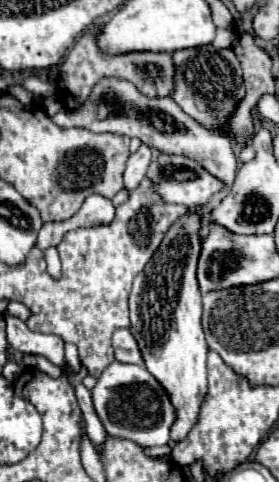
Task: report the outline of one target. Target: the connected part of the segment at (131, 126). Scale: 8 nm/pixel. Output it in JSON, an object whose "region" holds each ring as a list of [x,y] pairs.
{"region":[[[102,78],[94,86],[86,106],[82,106],[80,110],[64,108],[56,116],[52,116],[51,120],[56,122],[58,126],[64,126],[64,128],[82,126],[82,128],[88,128],[92,132],[116,132],[116,134],[136,136],[146,146],[156,148],[162,154],[188,156],[190,160],[194,160],[202,168],[206,168],[210,174],[214,174],[216,178],[222,178],[222,182],[226,182],[226,190],[222,194],[218,194],[218,198],[212,198],[206,206],[218,206],[218,202],[228,194],[228,190],[234,182],[238,160],[232,152],[228,138],[214,134],[214,132],[206,130],[204,126],[200,126],[172,98],[150,100],[150,98],[138,94],[138,90],[134,88],[132,82],[116,80],[116,78]]]}

